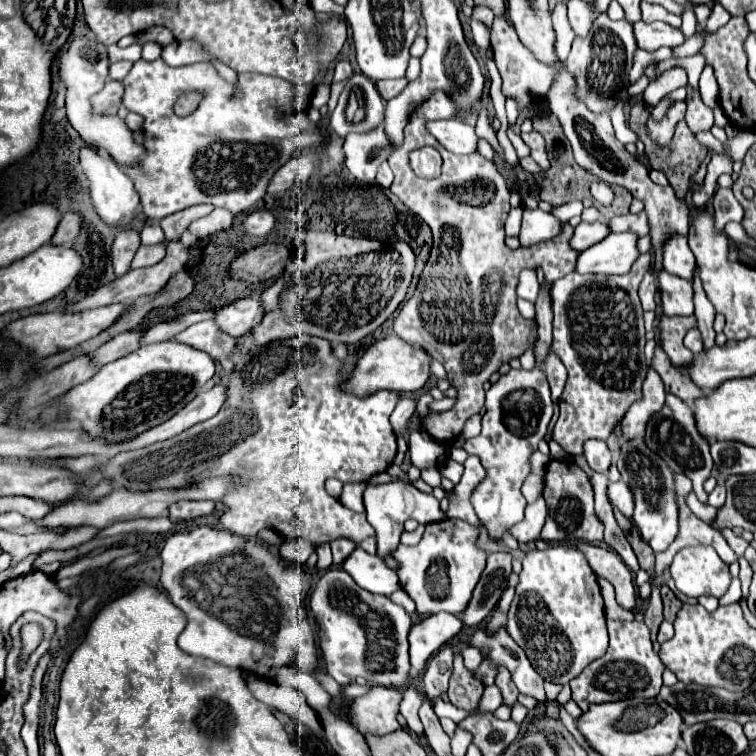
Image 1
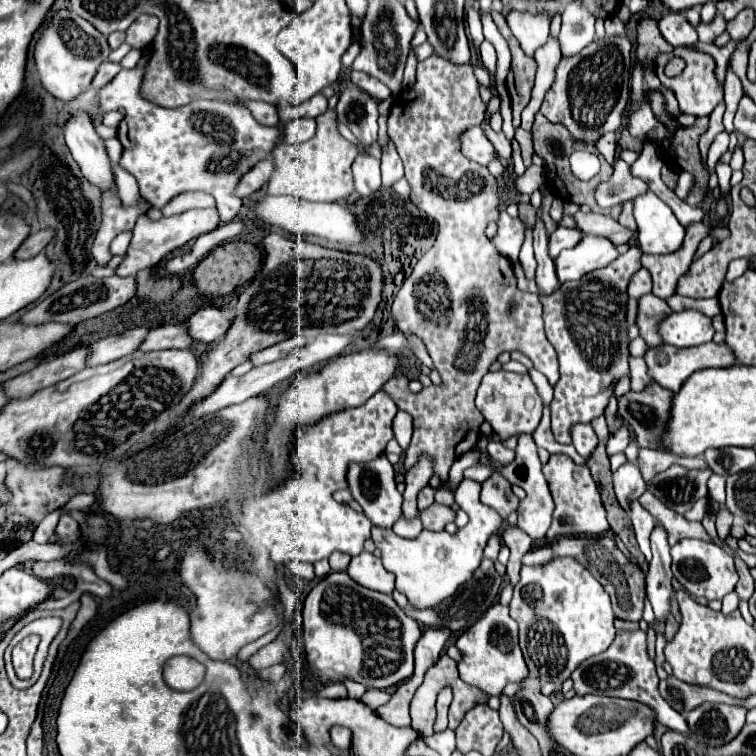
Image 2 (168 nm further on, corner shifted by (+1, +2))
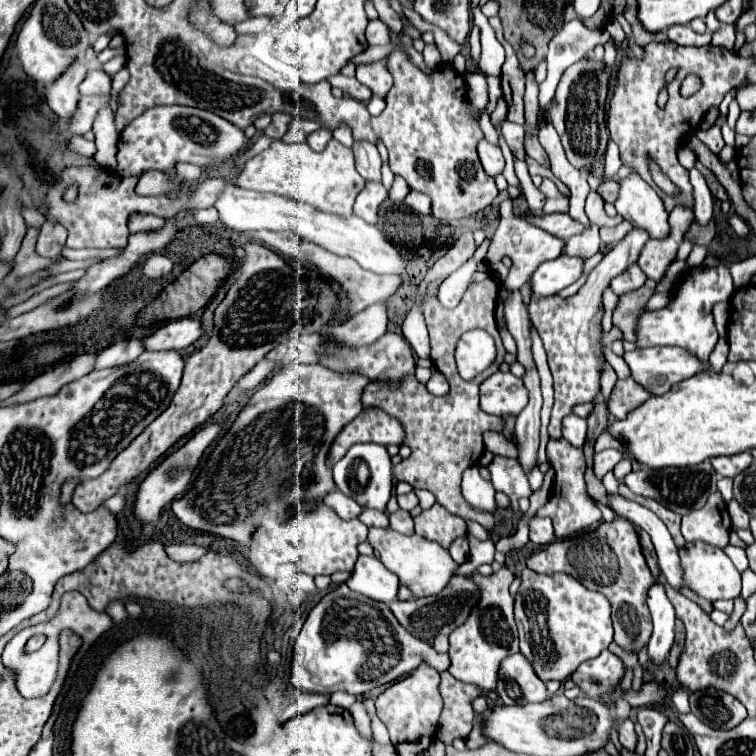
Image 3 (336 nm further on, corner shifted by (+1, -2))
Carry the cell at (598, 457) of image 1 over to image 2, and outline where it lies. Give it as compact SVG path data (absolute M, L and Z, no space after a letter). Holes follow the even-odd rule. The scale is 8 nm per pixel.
M576 423L572 429L570 429L570 435L572 435L572 445L576 447L576 451L586 459L598 445L598 437L592 429L590 423Z

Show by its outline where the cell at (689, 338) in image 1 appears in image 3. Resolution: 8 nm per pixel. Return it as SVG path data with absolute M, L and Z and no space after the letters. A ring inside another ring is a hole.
M718 265L714 269L690 269L680 281L678 287L672 295L672 301L668 307L658 309L658 311L646 311L640 321L638 321L638 347L654 347L654 345L676 345L682 347L698 359L706 361L710 351L714 349L718 341L718 331L714 327L712 319L712 307L718 301L728 301L730 295L734 293L734 283L730 269L726 265Z

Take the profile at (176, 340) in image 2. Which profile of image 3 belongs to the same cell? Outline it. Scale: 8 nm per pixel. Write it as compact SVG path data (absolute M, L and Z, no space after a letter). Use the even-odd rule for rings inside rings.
M124 339L120 343L110 345L108 349L104 349L98 355L98 363L96 369L104 369L104 367L120 367L126 363L132 363L136 357L140 357L146 351L144 347L144 339Z

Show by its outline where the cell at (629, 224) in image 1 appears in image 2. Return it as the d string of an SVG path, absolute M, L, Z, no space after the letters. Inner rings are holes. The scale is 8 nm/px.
M578 211L572 217L576 221L576 229L580 229L582 235L604 235L606 239L614 241L616 245L628 243L634 235L634 231L622 227L612 217L606 217L606 215L600 215L600 213L582 213L582 211Z

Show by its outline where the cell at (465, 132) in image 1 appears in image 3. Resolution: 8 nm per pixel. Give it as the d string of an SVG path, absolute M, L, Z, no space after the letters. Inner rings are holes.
M482 139L482 141L478 143L478 157L480 157L480 161L482 161L484 171L486 171L490 177L502 173L502 169L504 169L504 157L502 157L502 151L500 151L498 145L492 145L492 143L488 143L486 139Z

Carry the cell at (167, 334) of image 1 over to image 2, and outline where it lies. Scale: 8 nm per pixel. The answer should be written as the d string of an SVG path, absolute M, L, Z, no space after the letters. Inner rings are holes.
M134 327L120 335L110 335L96 343L90 343L88 345L90 357L86 359L86 367L104 365L104 363L110 363L114 359L120 359L120 357L136 351L146 333L148 333L148 327Z

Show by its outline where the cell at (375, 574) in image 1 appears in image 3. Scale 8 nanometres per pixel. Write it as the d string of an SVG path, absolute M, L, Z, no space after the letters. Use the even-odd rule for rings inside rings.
M360 555L346 585L352 591L358 591L374 601L388 603L388 601L396 599L398 577L392 571L388 571L382 565L382 561L376 559L374 555L372 557Z

